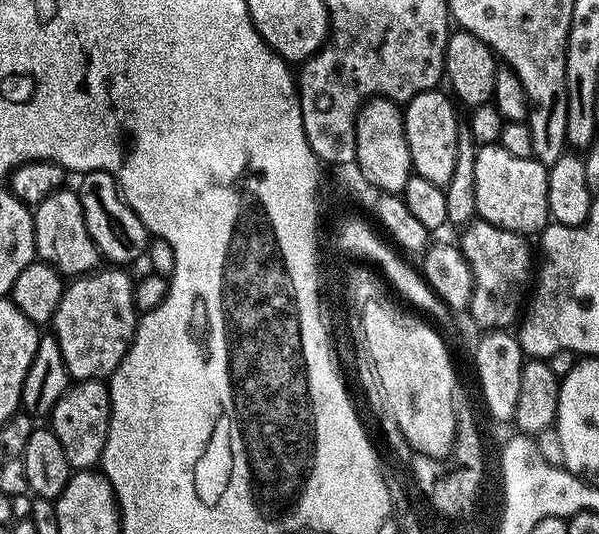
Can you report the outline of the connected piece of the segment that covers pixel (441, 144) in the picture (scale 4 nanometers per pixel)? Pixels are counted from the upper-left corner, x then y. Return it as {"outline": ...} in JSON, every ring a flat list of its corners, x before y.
{"outline":[[444,90,424,91,404,104,405,136,407,149,411,149,413,174,427,177,427,181,446,187,455,173,455,153,457,152,458,108,454,100]]}

